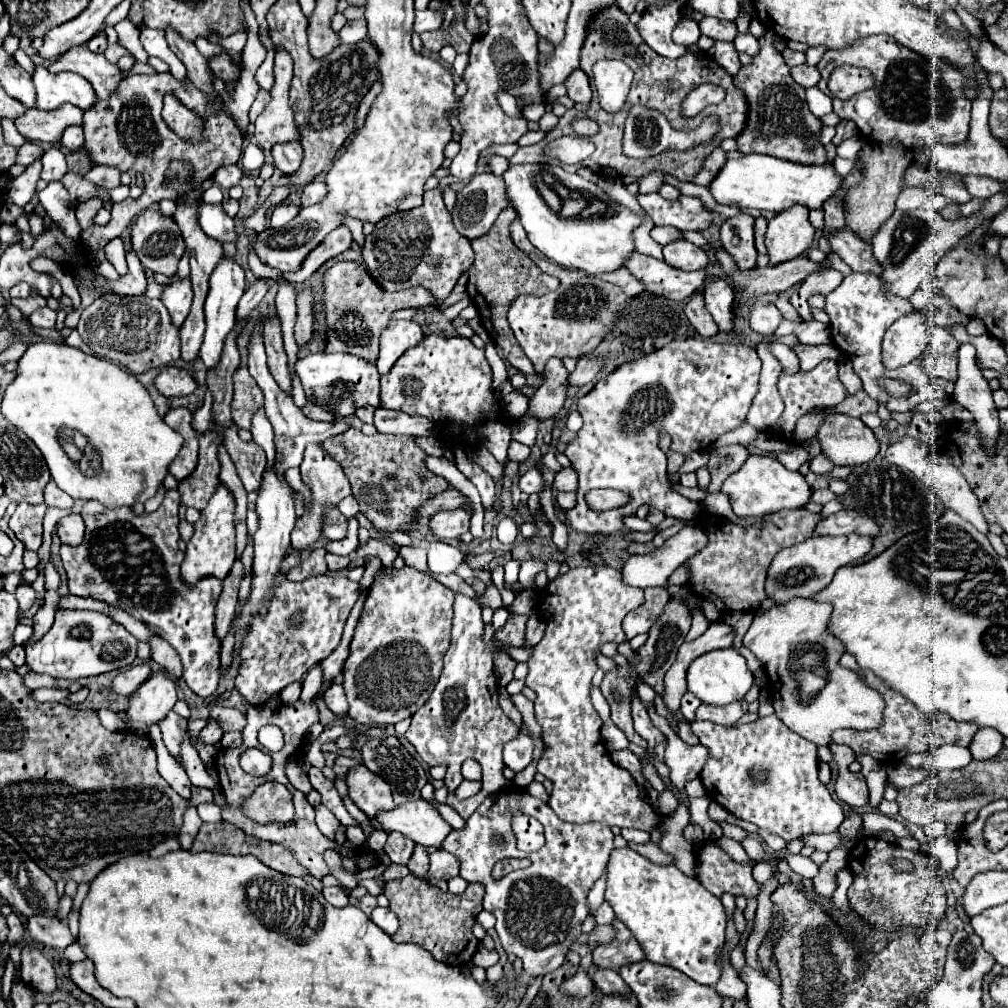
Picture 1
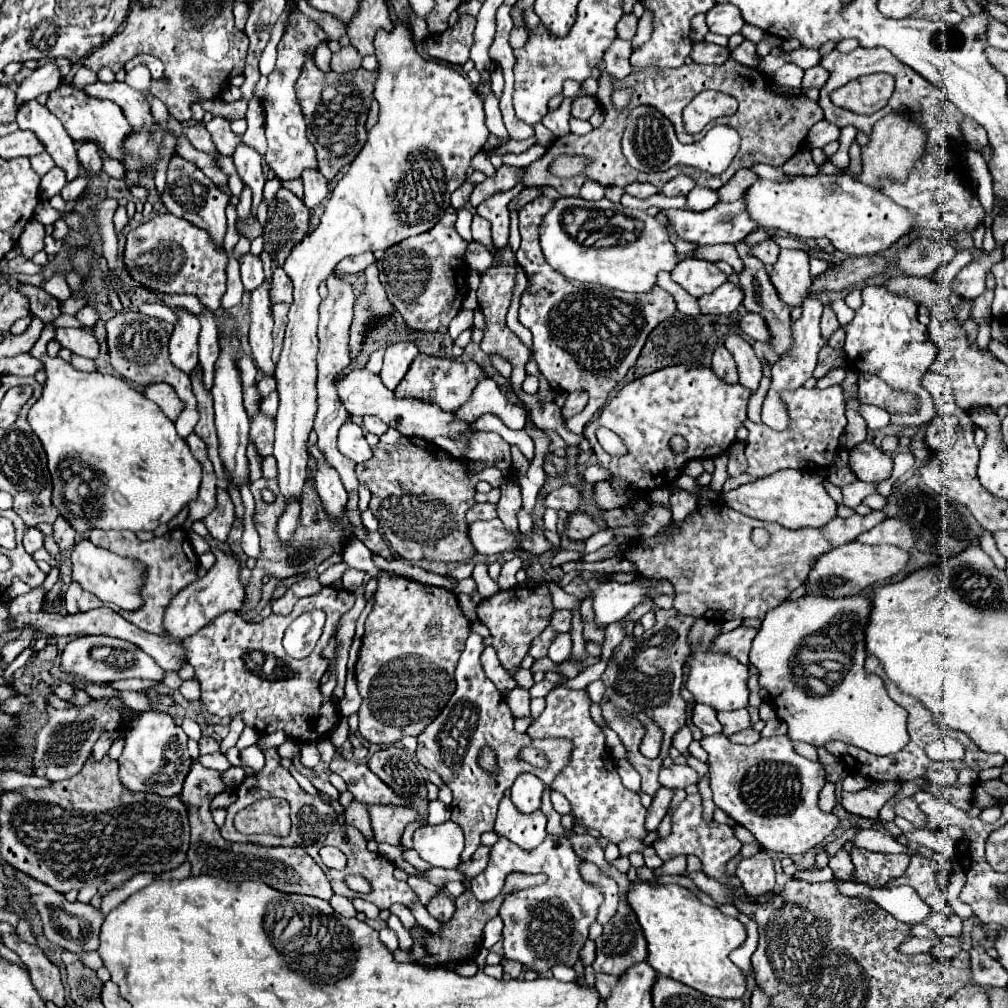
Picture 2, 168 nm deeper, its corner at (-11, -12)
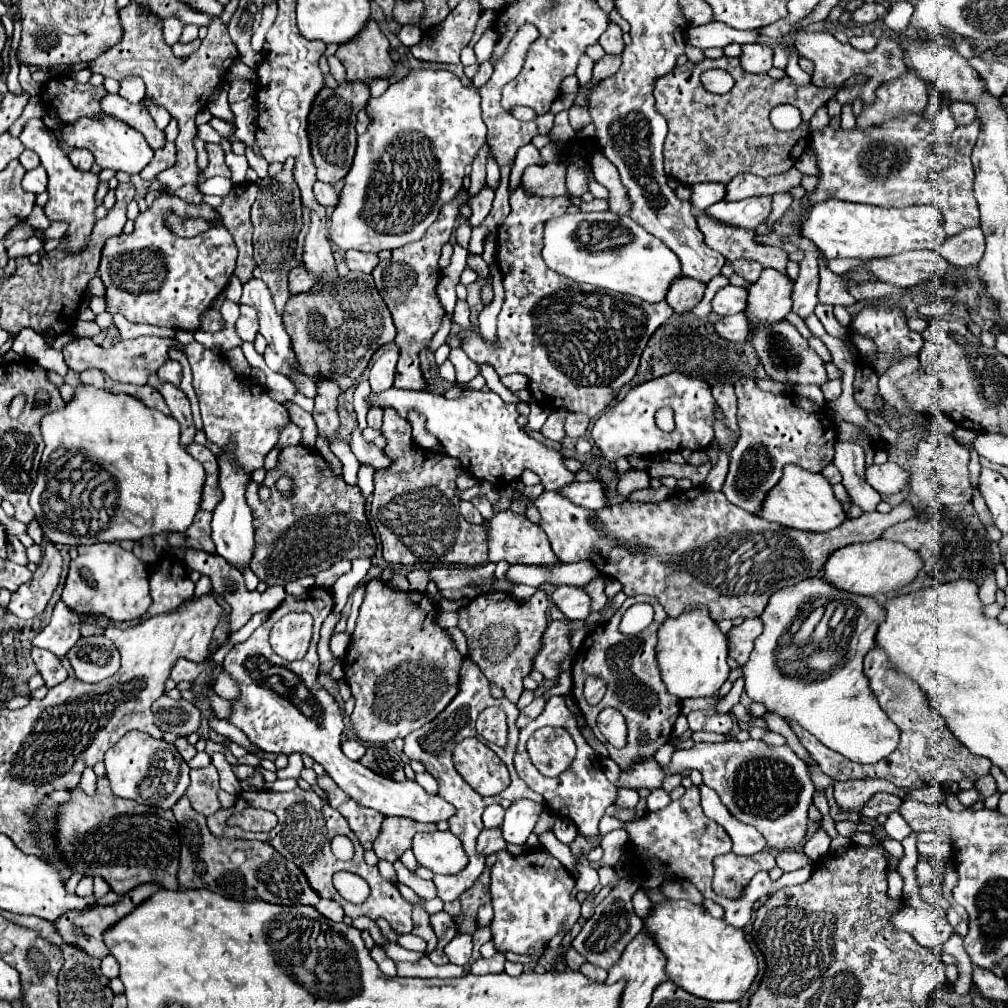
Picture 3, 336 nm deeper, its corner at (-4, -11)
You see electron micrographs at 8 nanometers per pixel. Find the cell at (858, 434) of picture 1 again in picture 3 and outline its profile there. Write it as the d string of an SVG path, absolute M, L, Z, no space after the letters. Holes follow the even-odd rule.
M885 462L881 466L871 466L865 470L867 482L879 492L879 494L897 494L911 482L911 472L901 468L895 462Z

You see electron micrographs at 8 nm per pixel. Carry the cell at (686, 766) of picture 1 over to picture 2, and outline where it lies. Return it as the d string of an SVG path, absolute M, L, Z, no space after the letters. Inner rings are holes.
M672 765L660 771L660 783L668 789L686 789L698 783L698 773L688 765Z

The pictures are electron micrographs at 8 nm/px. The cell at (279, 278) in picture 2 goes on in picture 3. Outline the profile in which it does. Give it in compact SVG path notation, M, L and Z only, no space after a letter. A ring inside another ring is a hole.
M297 266L297 268L293 268L289 272L289 288L291 288L291 294L307 292L313 284L315 284L315 274L307 272L305 266Z

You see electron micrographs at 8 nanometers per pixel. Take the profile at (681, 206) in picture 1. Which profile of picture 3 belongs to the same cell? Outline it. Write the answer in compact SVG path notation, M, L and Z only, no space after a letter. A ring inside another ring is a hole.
M771 196L745 198L745 200L739 200L739 202L721 200L721 202L713 204L707 210L707 214L713 216L715 220L719 220L719 222L755 230L771 214Z

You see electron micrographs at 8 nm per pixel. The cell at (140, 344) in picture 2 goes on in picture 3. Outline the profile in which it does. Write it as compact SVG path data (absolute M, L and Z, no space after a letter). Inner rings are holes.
M151 374L149 378L149 386L159 388L166 404L169 407L171 416L181 424L181 446L189 446L193 444L195 438L195 426L193 426L193 418L191 418L191 406L187 396L171 384L161 384L157 374Z

